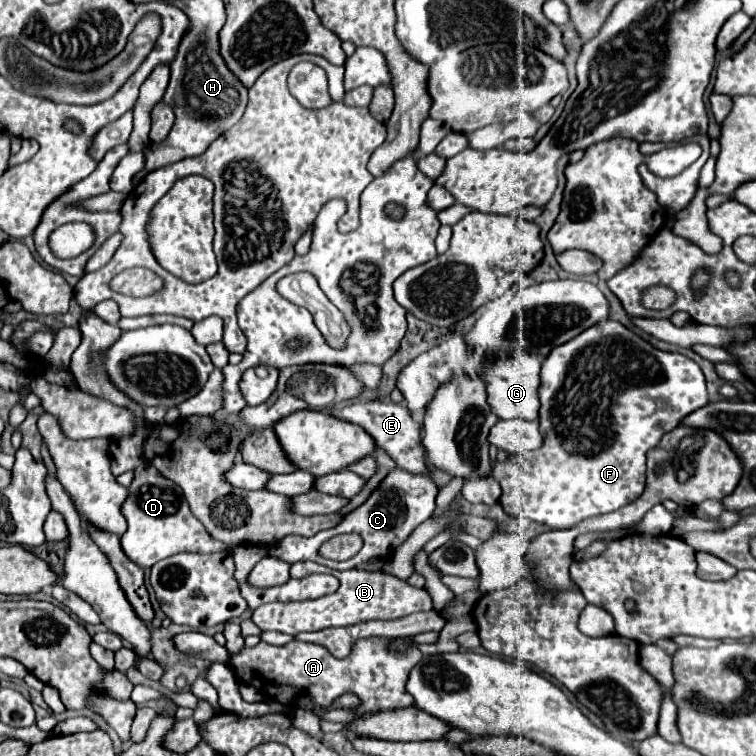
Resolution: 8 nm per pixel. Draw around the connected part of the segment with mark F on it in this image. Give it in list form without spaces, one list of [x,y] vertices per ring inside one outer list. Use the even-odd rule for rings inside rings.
[[[605,319],[599,325],[593,325],[591,329],[585,329],[579,337],[555,347],[549,353],[549,357],[543,361],[543,369],[541,369],[539,399],[541,399],[539,429],[543,433],[543,445],[539,449],[535,449],[535,453],[513,453],[513,455],[509,455],[507,461],[503,461],[503,463],[497,461],[491,475],[495,475],[495,479],[501,483],[503,493],[501,493],[499,503],[503,505],[505,513],[509,513],[513,517],[527,517],[535,523],[547,525],[549,529],[567,529],[567,527],[577,525],[579,521],[583,521],[587,517],[603,515],[603,513],[615,511],[615,509],[635,501],[645,489],[645,453],[651,447],[655,447],[665,433],[675,429],[685,415],[689,415],[695,409],[709,403],[707,389],[705,389],[705,379],[703,379],[703,373],[701,373],[701,369],[695,361],[691,361],[689,357],[679,355],[679,353],[663,353],[663,351],[651,347],[641,337],[637,337],[635,333],[631,333],[627,327],[623,327],[619,321],[613,321],[613,319]]]

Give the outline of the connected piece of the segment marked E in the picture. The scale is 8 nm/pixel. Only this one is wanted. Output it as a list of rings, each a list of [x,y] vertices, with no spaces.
[[[357,401],[353,405],[345,405],[341,411],[333,411],[339,419],[345,419],[349,423],[355,423],[363,427],[375,441],[377,447],[385,449],[387,455],[397,463],[399,469],[405,469],[415,475],[427,475],[431,477],[431,469],[427,469],[427,453],[423,449],[423,439],[421,439],[421,429],[423,423],[413,419],[413,413],[405,405],[397,405],[391,401]]]

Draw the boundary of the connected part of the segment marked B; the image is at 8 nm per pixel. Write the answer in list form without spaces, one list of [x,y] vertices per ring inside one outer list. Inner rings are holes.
[[[299,561],[291,565],[291,575],[295,579],[313,575],[313,573],[329,573],[339,579],[339,589],[331,595],[313,599],[313,601],[299,601],[299,603],[269,603],[261,605],[253,613],[253,623],[261,631],[279,631],[297,635],[301,631],[321,631],[325,627],[343,627],[353,623],[363,623],[369,619],[399,619],[415,611],[429,611],[433,609],[431,597],[425,589],[411,587],[407,581],[401,581],[393,575],[381,573],[381,571],[363,571],[363,569],[351,569],[351,571],[331,571],[319,563],[313,561]]]

